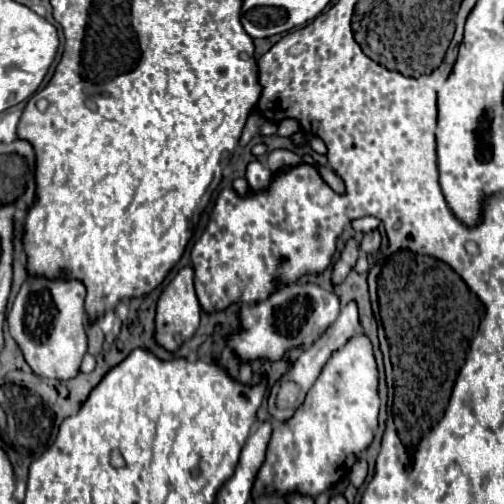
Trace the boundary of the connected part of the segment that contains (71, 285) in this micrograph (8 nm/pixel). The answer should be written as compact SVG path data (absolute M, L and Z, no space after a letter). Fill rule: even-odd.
M27 279L7 315L9 333L21 347L29 367L49 379L73 379L87 351L85 335L85 287L79 281Z

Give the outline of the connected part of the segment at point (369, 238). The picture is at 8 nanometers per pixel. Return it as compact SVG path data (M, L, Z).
M375 229L375 231L369 231L369 233L363 235L363 239L361 239L361 243L359 243L359 249L365 251L365 253L373 253L373 251L379 249L379 243L381 243L381 235L379 235L379 231Z

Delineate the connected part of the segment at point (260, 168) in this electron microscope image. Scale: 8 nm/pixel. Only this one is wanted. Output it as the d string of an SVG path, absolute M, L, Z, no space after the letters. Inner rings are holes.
M251 161L247 165L245 179L251 189L265 189L265 185L269 185L269 181L271 181L271 171L265 165L261 165L259 161Z

